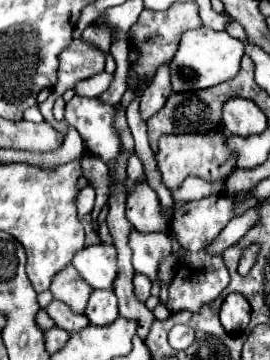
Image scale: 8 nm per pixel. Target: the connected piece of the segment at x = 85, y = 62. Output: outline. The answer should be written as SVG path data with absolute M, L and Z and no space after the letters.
M81 40L71 42L71 46L59 58L59 72L57 72L57 84L54 86L54 93L39 104L39 110L41 110L45 122L49 122L57 132L67 134L69 124L65 120L53 118L55 100L67 90L75 88L77 82L81 82L89 76L101 74L103 70L105 70L105 54L103 52L99 52L97 48L93 48Z

